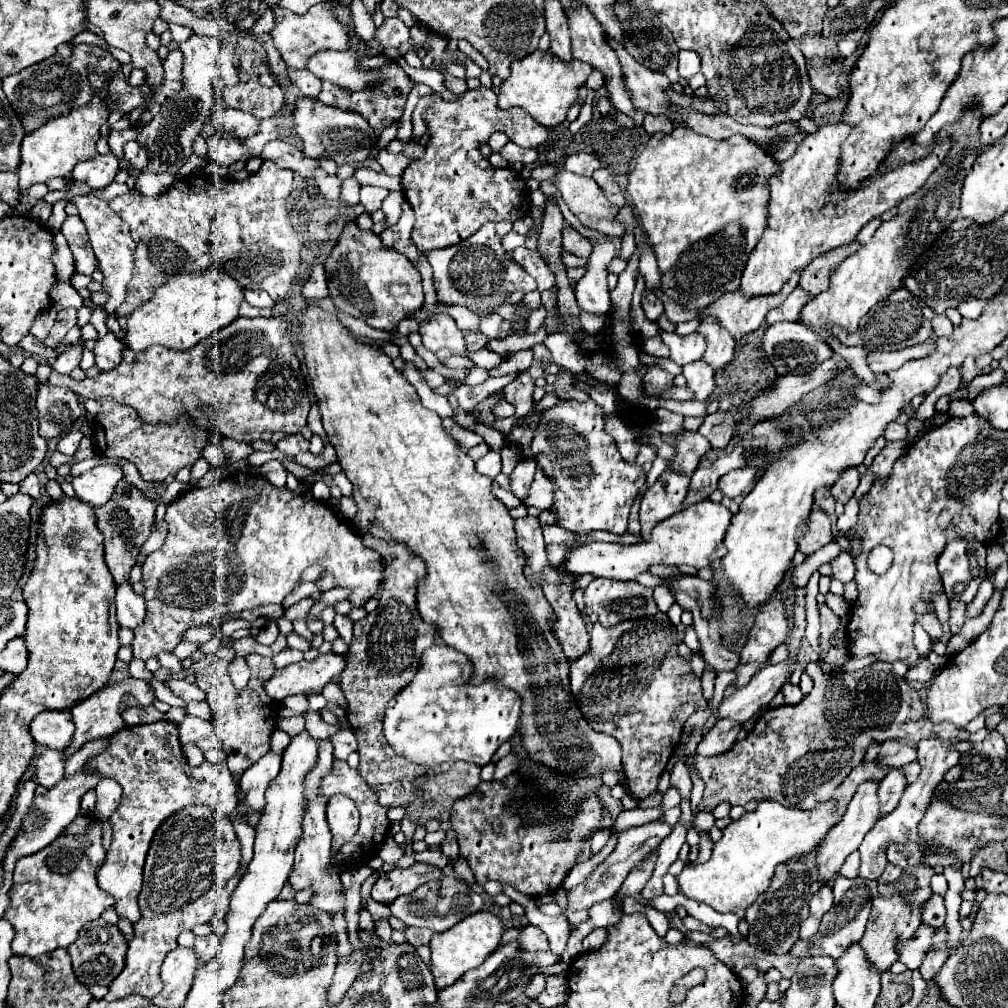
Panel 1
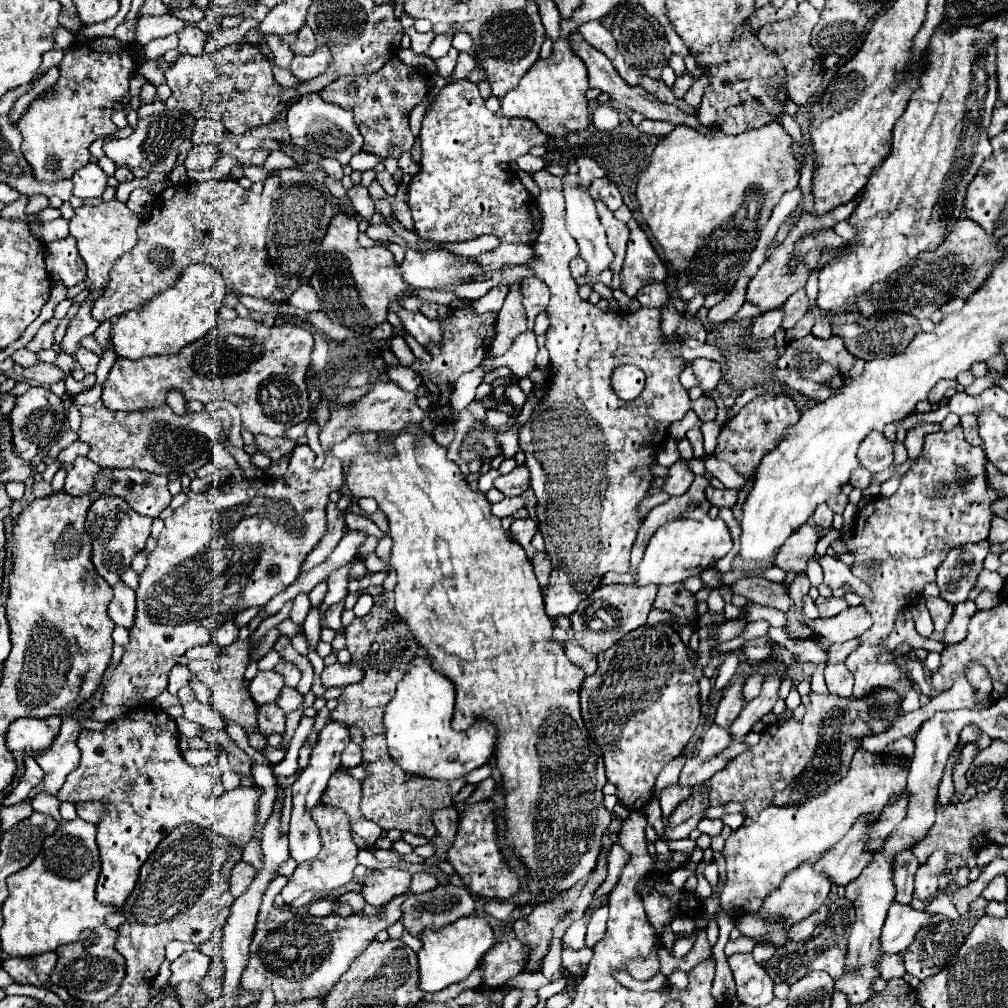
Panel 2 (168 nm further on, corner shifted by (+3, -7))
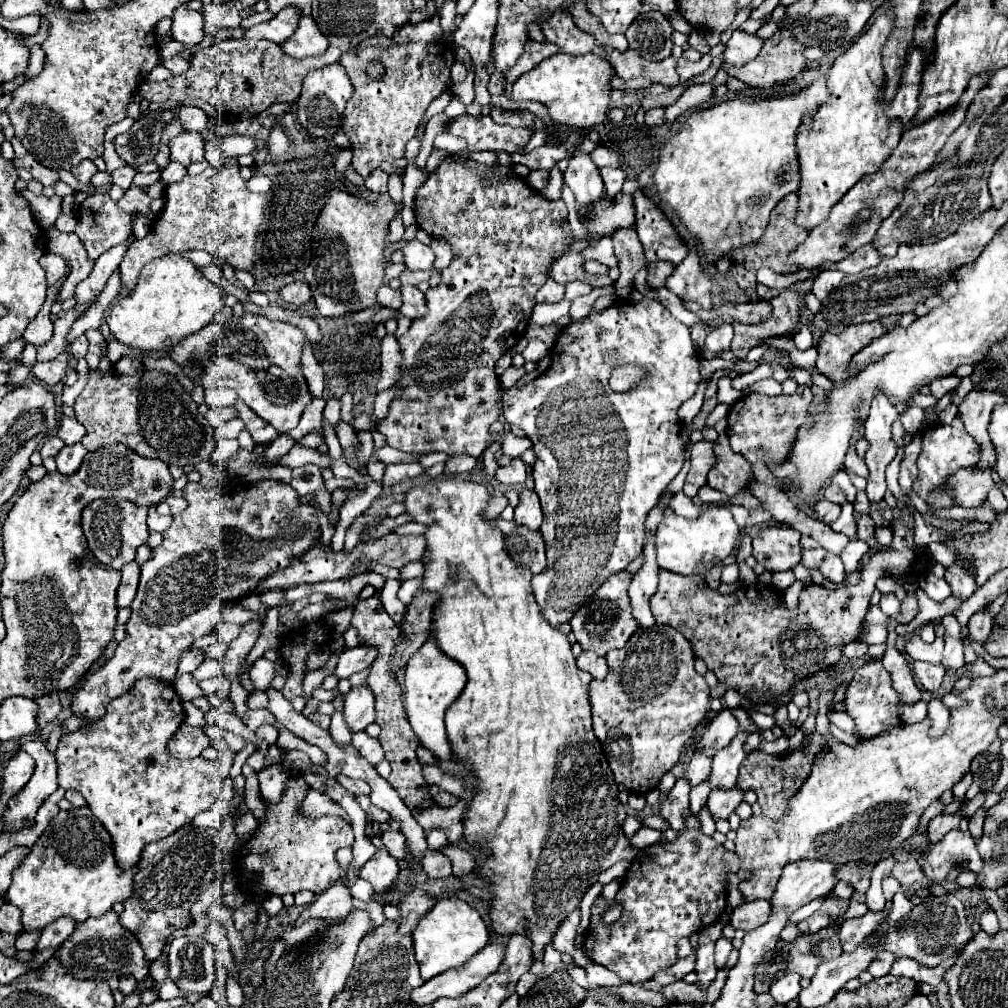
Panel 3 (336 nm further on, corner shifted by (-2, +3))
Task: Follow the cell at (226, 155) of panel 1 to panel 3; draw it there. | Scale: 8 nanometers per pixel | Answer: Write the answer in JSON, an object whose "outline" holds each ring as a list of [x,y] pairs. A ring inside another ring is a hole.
{"outline":[[[181,132],[169,142],[171,160],[189,166],[203,160],[203,138],[197,132]]]}

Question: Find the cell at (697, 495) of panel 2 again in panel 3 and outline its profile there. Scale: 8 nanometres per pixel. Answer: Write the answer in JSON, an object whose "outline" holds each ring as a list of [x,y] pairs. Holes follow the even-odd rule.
{"outline":[[[647,536],[643,556],[645,556],[645,564],[635,574],[629,586],[629,598],[631,598],[633,618],[637,620],[639,628],[651,628],[655,626],[655,618],[651,614],[649,600],[657,590],[657,574],[659,574],[659,566],[655,562],[655,536]]]}

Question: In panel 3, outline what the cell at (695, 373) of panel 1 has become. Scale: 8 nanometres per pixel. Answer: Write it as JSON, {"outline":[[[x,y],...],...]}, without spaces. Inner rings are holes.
{"outline":[[[721,324],[717,328],[713,328],[711,332],[707,332],[707,340],[705,340],[705,348],[709,350],[729,350],[733,338],[733,326],[731,324]]]}

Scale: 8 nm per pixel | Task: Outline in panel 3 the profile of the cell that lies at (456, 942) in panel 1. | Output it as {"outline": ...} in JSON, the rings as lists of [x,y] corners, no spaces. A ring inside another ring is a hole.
{"outline":[[[459,898],[439,900],[413,930],[413,948],[415,958],[421,968],[421,978],[433,978],[451,968],[463,966],[471,956],[475,956],[489,942],[489,930],[481,914]]]}

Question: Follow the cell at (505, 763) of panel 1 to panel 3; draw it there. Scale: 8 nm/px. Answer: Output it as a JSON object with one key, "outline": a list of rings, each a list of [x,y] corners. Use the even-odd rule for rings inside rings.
{"outline":[[[459,800],[453,808],[439,808],[437,804],[431,804],[429,808],[415,812],[415,818],[423,826],[425,832],[443,830],[449,842],[457,842],[463,834],[463,826],[459,820],[465,810],[467,810],[467,804],[463,800]]]}

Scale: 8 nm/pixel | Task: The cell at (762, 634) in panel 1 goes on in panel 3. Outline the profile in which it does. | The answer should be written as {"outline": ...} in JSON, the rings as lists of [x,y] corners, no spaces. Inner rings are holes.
{"outline":[[[723,710],[711,720],[705,734],[697,742],[697,752],[703,752],[707,756],[715,756],[721,748],[729,746],[729,742],[737,736],[737,732],[739,732],[737,718],[729,710]]]}

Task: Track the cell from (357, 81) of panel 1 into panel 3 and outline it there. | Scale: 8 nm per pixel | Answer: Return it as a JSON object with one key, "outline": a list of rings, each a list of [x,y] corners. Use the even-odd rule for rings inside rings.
{"outline":[[[301,16],[295,34],[281,44],[285,54],[293,58],[305,58],[305,56],[319,56],[327,50],[327,38],[317,28],[315,20],[311,16]]]}

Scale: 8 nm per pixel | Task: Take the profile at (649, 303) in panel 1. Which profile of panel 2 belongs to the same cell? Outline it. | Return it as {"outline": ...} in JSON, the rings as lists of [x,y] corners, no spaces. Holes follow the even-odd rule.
{"outline":[[[648,284],[636,296],[636,300],[644,308],[666,308],[668,298],[670,298],[670,294],[666,290],[666,284]]]}

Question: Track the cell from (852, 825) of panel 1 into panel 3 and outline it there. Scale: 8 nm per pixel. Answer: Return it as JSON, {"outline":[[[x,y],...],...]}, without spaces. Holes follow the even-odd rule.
{"outline":[[[753,900],[737,906],[731,914],[731,926],[735,930],[751,932],[759,926],[763,926],[769,920],[771,914],[771,902],[769,900]]]}

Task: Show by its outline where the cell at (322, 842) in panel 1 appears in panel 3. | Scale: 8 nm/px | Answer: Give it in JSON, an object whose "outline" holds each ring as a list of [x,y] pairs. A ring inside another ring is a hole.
{"outline":[[[367,682],[351,688],[351,692],[345,696],[345,720],[353,734],[365,730],[375,720],[375,698]]]}

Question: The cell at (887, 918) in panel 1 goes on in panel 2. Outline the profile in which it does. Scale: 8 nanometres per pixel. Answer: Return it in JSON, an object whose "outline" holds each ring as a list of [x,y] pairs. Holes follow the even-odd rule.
{"outline":[[[936,852],[916,872],[914,898],[924,902],[930,894],[934,894],[938,888],[938,872],[942,872],[942,870],[946,870],[946,856],[944,856],[944,852]]]}

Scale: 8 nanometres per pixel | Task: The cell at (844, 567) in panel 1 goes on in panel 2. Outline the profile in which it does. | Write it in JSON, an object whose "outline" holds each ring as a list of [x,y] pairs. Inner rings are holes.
{"outline":[[[822,556],[820,566],[824,570],[824,584],[828,584],[832,590],[838,589],[842,584],[849,584],[861,598],[872,598],[870,587],[854,576],[844,562],[836,560],[834,556]]]}

